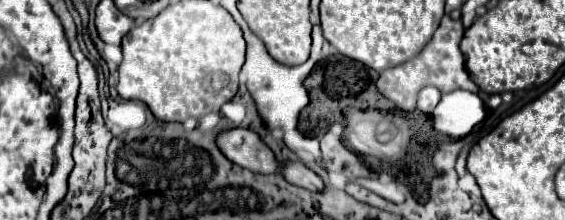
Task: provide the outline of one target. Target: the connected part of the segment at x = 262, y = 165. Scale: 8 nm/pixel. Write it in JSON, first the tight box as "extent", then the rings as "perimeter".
{"extent":[217,127,279,173],"perimeter":[[[243,127],[223,129],[217,135],[217,147],[229,161],[255,173],[275,173],[279,167],[275,155],[259,135]]]}

